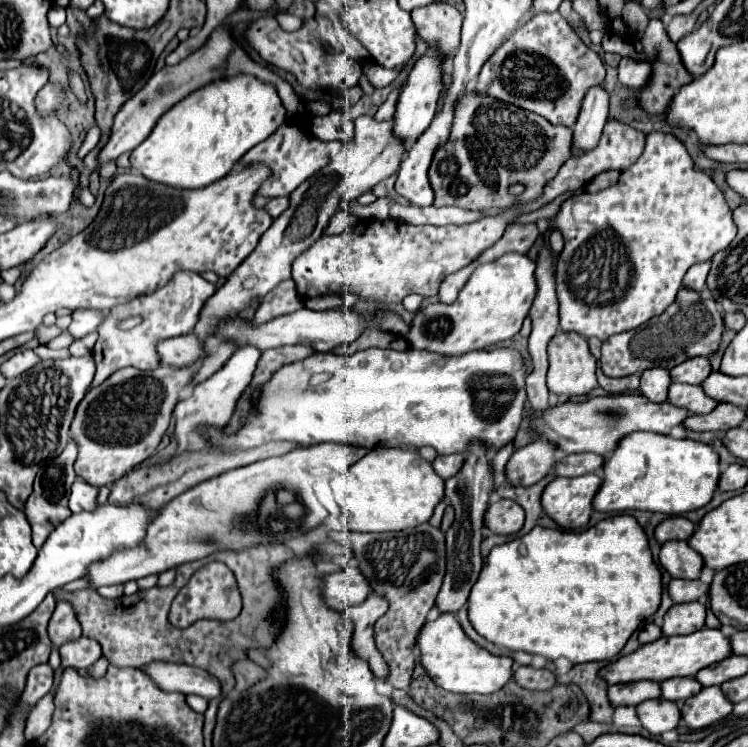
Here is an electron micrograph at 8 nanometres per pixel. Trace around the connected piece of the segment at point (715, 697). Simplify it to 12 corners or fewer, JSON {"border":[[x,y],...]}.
{"border":[[720,687],[682,703],[690,729],[706,727],[732,711]]}

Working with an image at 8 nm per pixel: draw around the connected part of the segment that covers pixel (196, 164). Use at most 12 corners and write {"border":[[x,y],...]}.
{"border":[[232,77],[164,113],[130,165],[202,189],[286,121],[272,85]]}

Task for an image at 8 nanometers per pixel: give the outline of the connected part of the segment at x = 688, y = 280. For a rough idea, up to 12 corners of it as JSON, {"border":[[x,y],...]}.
{"border":[[710,261],[686,271],[682,287],[702,291]]}

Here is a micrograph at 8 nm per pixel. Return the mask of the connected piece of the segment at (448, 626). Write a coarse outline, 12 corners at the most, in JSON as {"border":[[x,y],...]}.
{"border":[[452,613],[416,639],[430,679],[452,693],[494,693],[514,661],[478,647]]}

